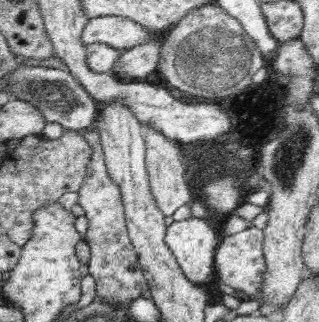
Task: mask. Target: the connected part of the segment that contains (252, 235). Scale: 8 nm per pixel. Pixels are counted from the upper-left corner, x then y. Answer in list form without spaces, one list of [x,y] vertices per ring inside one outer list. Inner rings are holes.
[[[250,225],[240,232],[222,239],[219,242],[218,248],[216,248],[214,260],[218,279],[236,291],[246,291],[248,295],[257,298],[265,271],[265,260],[263,257],[264,238],[263,230]]]

